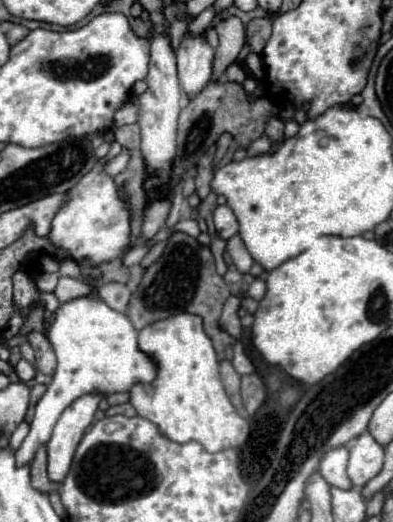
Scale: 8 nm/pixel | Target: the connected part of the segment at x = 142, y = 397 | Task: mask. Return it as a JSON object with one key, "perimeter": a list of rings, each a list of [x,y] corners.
{"perimeter":[[[176,313],[168,319],[150,323],[138,333],[138,347],[156,363],[156,377],[148,393],[142,383],[130,389],[130,403],[140,417],[150,419],[160,431],[176,441],[198,441],[206,451],[242,447],[250,435],[250,423],[230,403],[218,373],[218,359],[210,337],[204,333],[202,317]]]}

